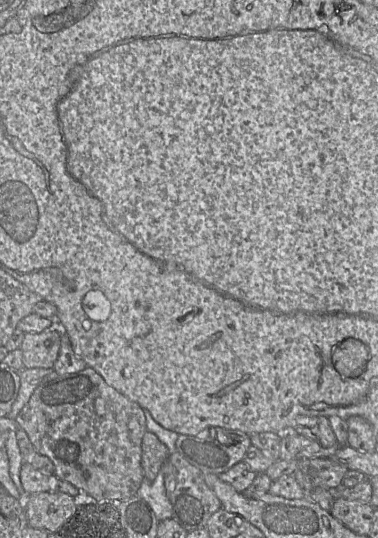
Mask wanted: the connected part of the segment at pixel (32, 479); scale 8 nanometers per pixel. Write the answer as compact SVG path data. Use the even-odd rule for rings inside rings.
M23 463L21 467L20 480L27 494L58 491L73 498L79 494L79 490L74 485L60 480L55 474L42 472L28 463Z

